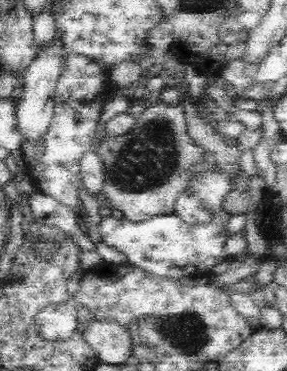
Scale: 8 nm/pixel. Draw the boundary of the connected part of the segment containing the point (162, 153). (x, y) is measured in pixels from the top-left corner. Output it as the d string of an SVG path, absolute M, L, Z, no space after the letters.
M156 100L153 105L136 117L133 129L114 138L106 138L100 143L99 153L105 162L106 178L102 194L112 209L123 212L124 218L131 222L143 222L157 215L168 215L175 212L176 201L185 187L189 167L195 163L199 148L187 135L183 108L180 102L167 105Z

